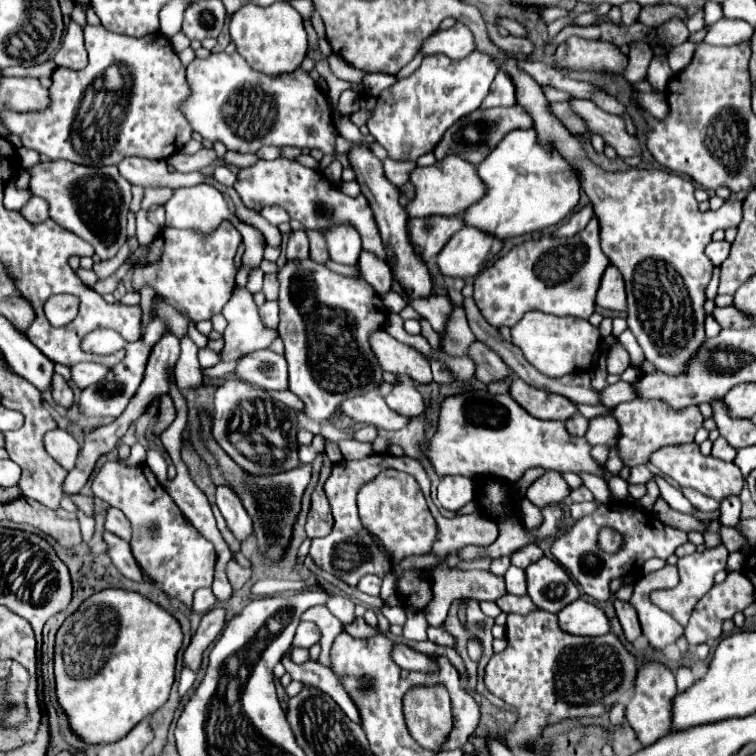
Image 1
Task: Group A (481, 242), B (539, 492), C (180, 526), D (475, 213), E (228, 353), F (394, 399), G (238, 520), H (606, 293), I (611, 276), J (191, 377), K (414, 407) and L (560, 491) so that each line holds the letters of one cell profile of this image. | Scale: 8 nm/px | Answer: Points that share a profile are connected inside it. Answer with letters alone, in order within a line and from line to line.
A
B L
C
D
E
F K
G
H I
J

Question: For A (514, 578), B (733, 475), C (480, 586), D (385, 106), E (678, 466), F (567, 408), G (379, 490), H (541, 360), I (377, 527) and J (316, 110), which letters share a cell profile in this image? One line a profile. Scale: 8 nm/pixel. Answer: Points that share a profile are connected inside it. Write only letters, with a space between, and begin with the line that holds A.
A
B E
C
D
F
G I
H
J

